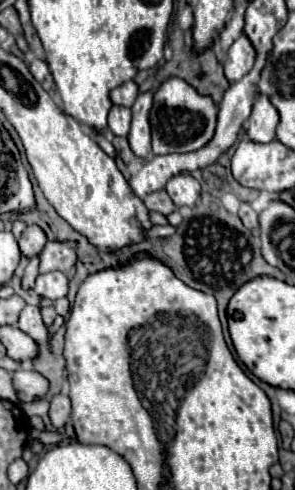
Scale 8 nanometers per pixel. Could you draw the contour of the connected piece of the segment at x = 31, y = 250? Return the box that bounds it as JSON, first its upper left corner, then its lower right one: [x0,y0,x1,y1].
[19,225,47,259]

